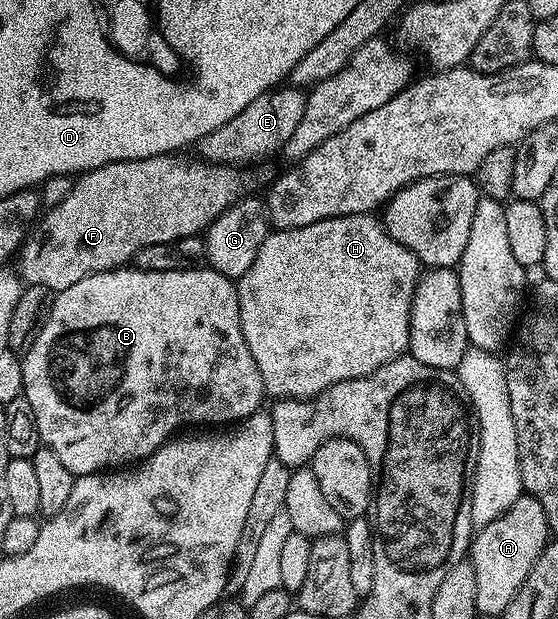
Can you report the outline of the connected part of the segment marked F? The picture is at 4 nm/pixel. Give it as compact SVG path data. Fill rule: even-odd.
M159 154L142 160L106 164L79 175L73 181L70 196L45 209L39 221L31 227L24 245L18 251L21 279L29 286L59 292L70 288L70 284L78 284L78 280L86 280L86 276L121 269L149 244L166 244L186 236L203 235L219 214L226 212L249 193L248 185L252 178L244 171L247 169L236 164L203 160L191 162L188 158L180 157L184 156Z

